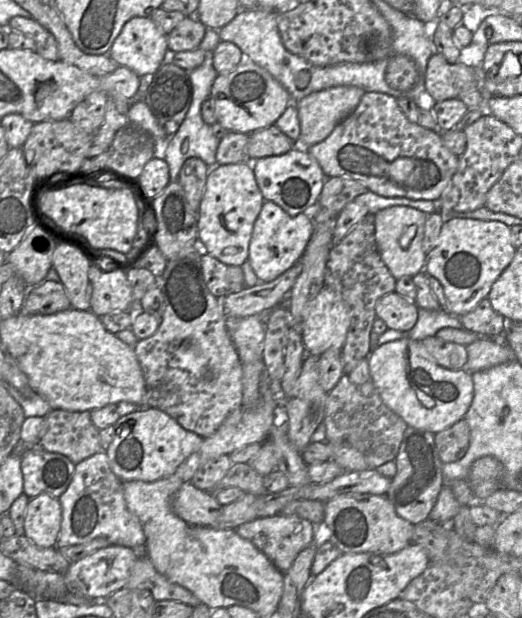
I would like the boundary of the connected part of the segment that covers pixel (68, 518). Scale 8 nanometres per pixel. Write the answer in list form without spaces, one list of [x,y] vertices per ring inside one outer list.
[[[100,451],[75,465],[72,481],[59,497],[62,507],[61,529],[57,547],[87,543],[97,537],[106,538],[111,545],[138,550],[144,555],[146,537],[139,518],[129,511],[123,491],[123,481],[111,470],[106,451]]]

